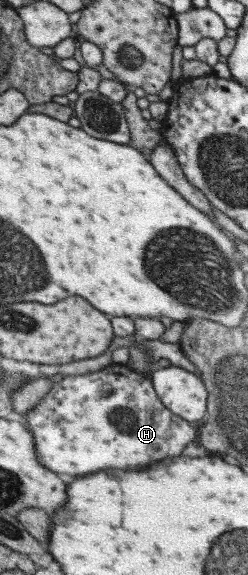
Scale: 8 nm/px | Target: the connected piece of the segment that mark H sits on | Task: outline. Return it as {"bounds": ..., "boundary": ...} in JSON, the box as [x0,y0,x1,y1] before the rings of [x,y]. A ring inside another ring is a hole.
{"bounds":[23,363,198,476],"boundary":[[[112,363],[107,367],[95,372],[95,374],[85,374],[85,376],[65,376],[61,382],[51,384],[49,392],[31,409],[24,414],[26,423],[23,425],[33,438],[33,448],[35,448],[35,458],[49,471],[57,474],[71,474],[71,476],[83,476],[83,474],[93,474],[103,468],[137,468],[137,466],[147,466],[155,460],[167,458],[169,456],[180,456],[183,447],[197,441],[198,428],[191,426],[189,422],[173,414],[168,408],[164,408],[152,388],[150,378],[147,374],[133,372],[127,366]]]}

